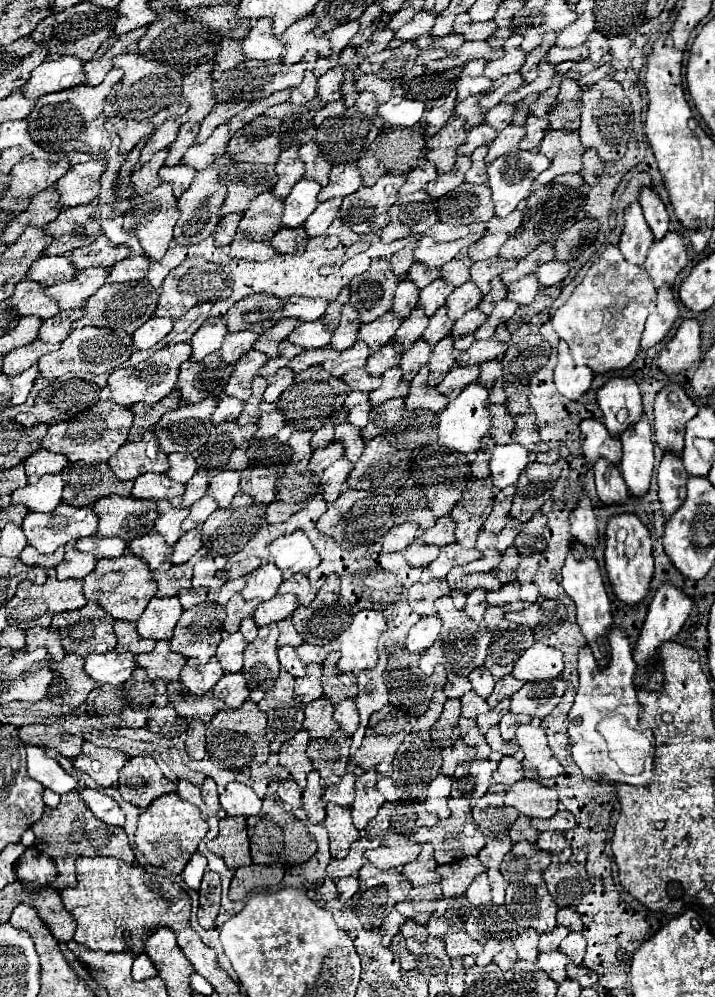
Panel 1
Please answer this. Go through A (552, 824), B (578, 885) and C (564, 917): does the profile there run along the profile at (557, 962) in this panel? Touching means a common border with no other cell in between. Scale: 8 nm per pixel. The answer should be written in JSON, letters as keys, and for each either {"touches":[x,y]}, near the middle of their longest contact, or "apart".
{"A":"apart","B":"apart","C":"apart"}

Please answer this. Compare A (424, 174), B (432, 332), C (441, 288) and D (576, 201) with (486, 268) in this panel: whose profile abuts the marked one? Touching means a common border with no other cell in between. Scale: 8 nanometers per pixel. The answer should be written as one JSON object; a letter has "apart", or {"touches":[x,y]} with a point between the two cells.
{"A":"apart","B":"apart","C":"apart","D":{"touches":[506,258]}}

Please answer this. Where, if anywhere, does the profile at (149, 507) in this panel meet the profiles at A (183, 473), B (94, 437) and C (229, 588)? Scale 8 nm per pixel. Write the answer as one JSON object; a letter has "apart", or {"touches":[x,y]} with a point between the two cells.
{"A":"apart","B":"apart","C":"apart"}

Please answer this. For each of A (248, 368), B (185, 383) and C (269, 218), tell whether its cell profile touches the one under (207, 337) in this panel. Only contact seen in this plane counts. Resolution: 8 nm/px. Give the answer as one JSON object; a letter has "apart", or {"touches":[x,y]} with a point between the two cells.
{"A":"apart","B":{"touches":[205,356]},"C":"apart"}

